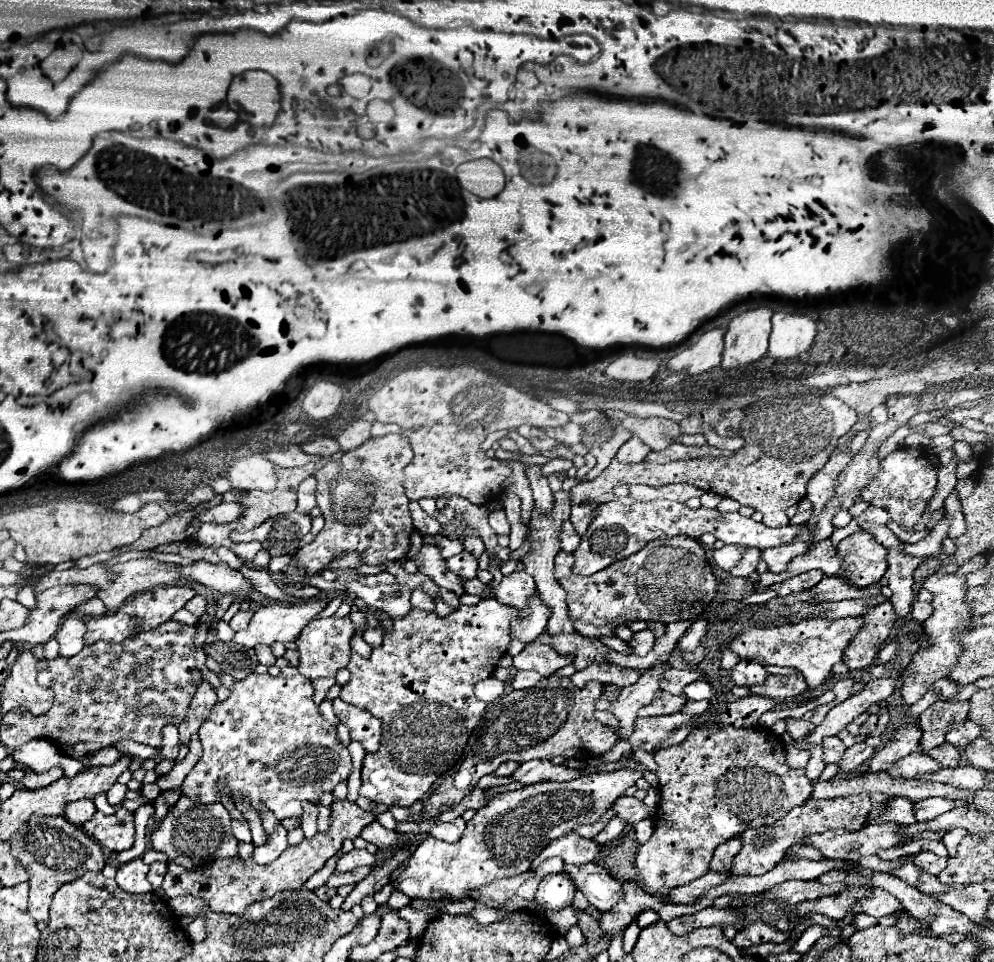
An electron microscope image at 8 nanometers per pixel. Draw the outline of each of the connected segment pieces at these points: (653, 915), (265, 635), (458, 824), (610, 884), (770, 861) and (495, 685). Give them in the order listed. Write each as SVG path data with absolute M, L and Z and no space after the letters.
M646 909L646 911L642 911L642 913L638 915L636 923L638 923L638 927L640 927L640 929L644 929L644 927L648 927L648 925L656 923L658 919L660 919L660 917L658 917L658 913L656 913L656 911L652 911L652 909Z
M326 599L316 601L300 601L300 603L274 603L260 607L248 629L238 631L234 635L234 643L242 647L256 647L260 643L272 645L274 641L290 643L296 641L296 635L312 621L316 619L324 607L328 605Z
M456 817L456 819L450 821L450 823L436 823L436 825L430 829L430 835L436 837L436 839L454 843L456 839L460 839L464 827L466 827L466 821L464 821L462 817Z
M564 865L564 871L574 879L576 887L586 895L598 911L608 911L622 899L622 883L616 881L602 865Z
M848 795L848 797L834 797L834 799L808 799L802 807L792 809L786 817L774 821L766 827L746 829L740 835L742 851L732 859L732 873L734 875L762 875L774 869L782 859L786 849L794 845L804 845L804 839L814 833L824 833L828 829L848 829L858 831L866 825L866 817L870 813L870 795Z
M490 675L484 681L478 681L474 685L474 695L484 701L484 703L492 703L496 697L500 697L504 693L504 683L500 679L496 679L494 675Z

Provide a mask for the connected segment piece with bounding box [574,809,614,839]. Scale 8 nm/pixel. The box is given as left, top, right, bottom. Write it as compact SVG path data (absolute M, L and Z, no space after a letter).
M606 809L604 815L602 815L596 823L590 823L590 825L578 825L574 831L576 831L578 835L582 835L582 837L592 839L592 837L596 837L596 835L604 829L604 825L608 823L608 819L612 819L612 817L614 817L614 811L612 811L612 809Z

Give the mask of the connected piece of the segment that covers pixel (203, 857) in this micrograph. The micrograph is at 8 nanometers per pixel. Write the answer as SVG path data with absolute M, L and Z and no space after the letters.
M180 797L180 801L166 815L166 819L160 825L156 825L152 833L152 845L156 851L166 853L172 863L178 863L188 869L198 867L204 861L238 855L238 841L232 835L228 811L220 803L204 805L188 797Z

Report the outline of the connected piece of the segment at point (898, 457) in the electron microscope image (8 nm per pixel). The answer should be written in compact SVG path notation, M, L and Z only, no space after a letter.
M900 447L880 461L878 473L868 483L868 487L862 489L860 495L870 505L886 509L890 519L900 523L904 531L916 531L916 525L924 515L928 501L936 495L936 483L938 483L936 473L938 473L938 465L936 463L932 465L926 453L910 447Z

